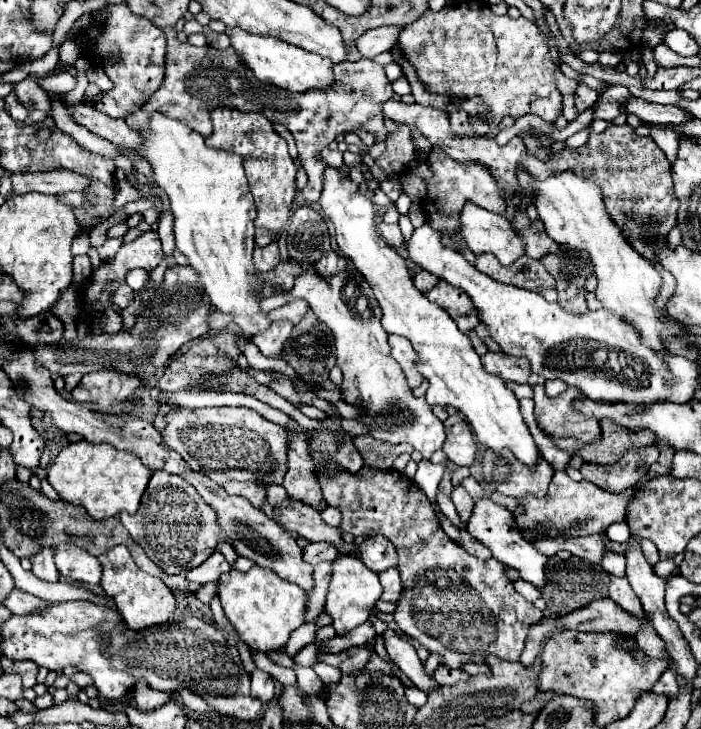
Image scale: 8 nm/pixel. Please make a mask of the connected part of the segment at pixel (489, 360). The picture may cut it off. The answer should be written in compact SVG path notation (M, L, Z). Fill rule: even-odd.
M486 352L482 356L482 364L488 372L498 374L500 378L504 378L506 382L518 382L518 384L526 384L528 376L532 374L530 370L530 362L526 362L526 358L514 358L514 356L506 356L502 352Z

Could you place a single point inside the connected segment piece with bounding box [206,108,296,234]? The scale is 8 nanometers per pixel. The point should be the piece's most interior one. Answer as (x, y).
(271, 173)

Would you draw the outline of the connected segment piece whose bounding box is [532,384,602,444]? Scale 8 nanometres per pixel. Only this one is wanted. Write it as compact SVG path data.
M534 384L534 418L538 428L552 438L576 438L584 444L596 442L602 438L600 422L596 418L586 418L584 414L572 408L572 402L578 398L578 388L568 388L556 398L548 398L544 386Z

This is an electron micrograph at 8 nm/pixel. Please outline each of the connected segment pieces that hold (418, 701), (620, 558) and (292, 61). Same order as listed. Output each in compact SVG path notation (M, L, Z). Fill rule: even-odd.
M404 684L404 688L406 688L406 698L408 698L408 702L412 706L418 706L420 708L420 706L426 704L426 692L422 692L416 686L406 686L406 684Z
M613 551L606 552L602 558L601 566L606 572L617 577L626 576L626 558L623 554Z
M228 28L226 34L232 40L232 48L244 60L244 64L254 72L254 76L266 84L274 84L278 88L290 92L308 92L308 90L324 90L334 84L334 72L330 58L322 58L298 46L290 46L286 42L278 42L272 36L254 36L238 28Z

